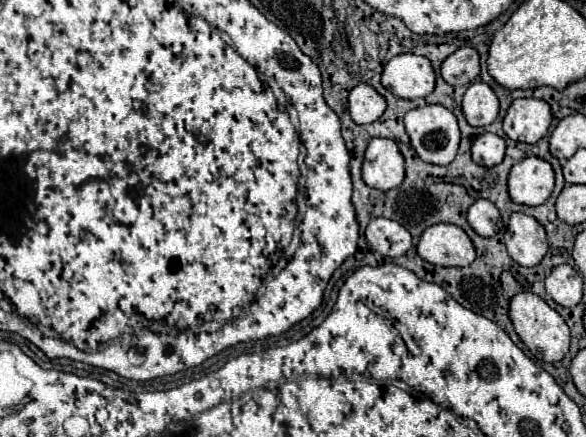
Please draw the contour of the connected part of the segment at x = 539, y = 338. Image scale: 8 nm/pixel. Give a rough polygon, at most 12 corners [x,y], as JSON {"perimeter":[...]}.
{"perimeter":[[533,293],[509,305],[515,333],[553,363],[569,351],[569,327]]}

